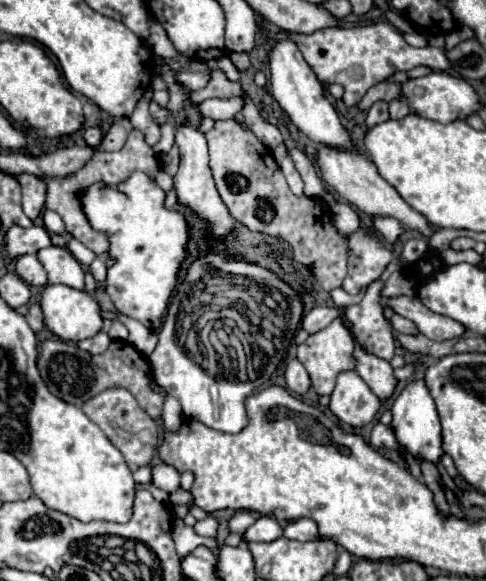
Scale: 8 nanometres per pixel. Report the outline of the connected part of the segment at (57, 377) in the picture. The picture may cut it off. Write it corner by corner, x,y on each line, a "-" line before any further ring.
46,340
38,356
38,370
42,378
46,380
50,392
60,396
64,402
72,402
80,406
108,388
126,388
152,420
158,420
162,416
164,396
156,392
150,384
150,378
148,378
150,364
128,342
122,342
122,340
112,342
104,354
94,356
88,352
80,352
76,346
66,344
64,340

